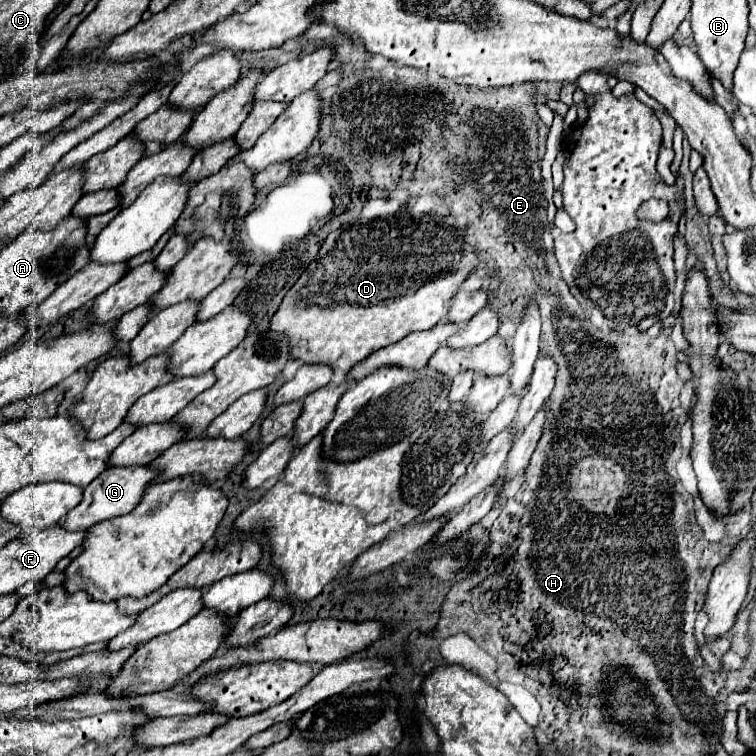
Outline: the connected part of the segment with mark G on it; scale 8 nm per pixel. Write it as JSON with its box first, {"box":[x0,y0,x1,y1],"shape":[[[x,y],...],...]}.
{"box":[63,466,161,530],"shape":[[[121,466],[121,468],[107,468],[99,478],[95,478],[83,492],[83,502],[71,510],[71,514],[65,516],[63,526],[67,530],[89,530],[101,520],[115,518],[129,514],[139,500],[143,498],[149,484],[161,474],[161,470],[155,470],[151,466]]]}

